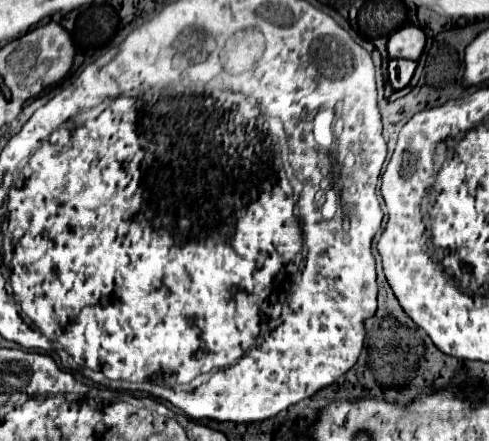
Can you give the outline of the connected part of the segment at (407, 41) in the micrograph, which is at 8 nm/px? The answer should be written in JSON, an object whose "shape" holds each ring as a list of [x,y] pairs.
{"shape":[[[414,25],[402,27],[388,39],[388,57],[416,61],[424,49],[424,43],[426,43],[426,35],[420,27]]]}

